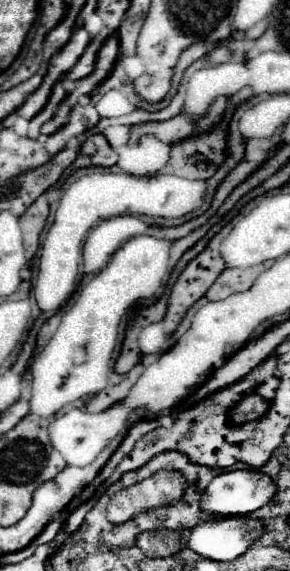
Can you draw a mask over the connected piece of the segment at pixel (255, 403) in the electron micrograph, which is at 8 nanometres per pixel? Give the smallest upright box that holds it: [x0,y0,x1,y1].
[229,392,265,424]

